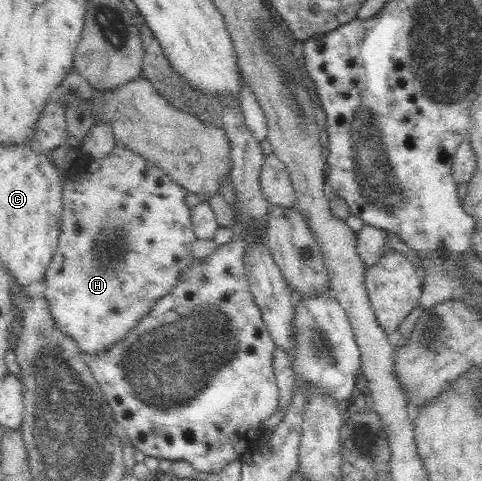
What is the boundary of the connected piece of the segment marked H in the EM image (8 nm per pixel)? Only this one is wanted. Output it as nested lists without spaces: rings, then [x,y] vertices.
[[[121,140],[115,141],[114,149],[111,149],[110,153],[106,153],[102,157],[92,157],[92,161],[88,161],[88,169],[85,174],[80,174],[78,177],[68,176],[65,179],[60,175],[60,181],[62,184],[61,233],[58,251],[54,253],[50,267],[45,273],[45,298],[48,311],[55,319],[56,327],[63,334],[72,337],[82,353],[96,356],[125,340],[127,335],[153,310],[158,301],[162,301],[170,293],[174,293],[174,289],[182,283],[182,278],[187,271],[198,263],[192,253],[194,241],[198,238],[196,238],[192,222],[192,208],[188,205],[189,191],[176,181],[164,167]]]

